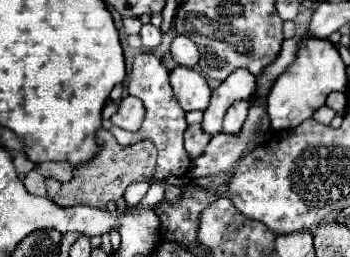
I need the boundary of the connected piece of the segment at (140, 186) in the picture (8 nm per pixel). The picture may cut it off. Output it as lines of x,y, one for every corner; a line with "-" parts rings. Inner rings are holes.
133,183
131,187
127,187
127,191
125,191
127,207
135,207
143,199
147,189
149,189
149,183

